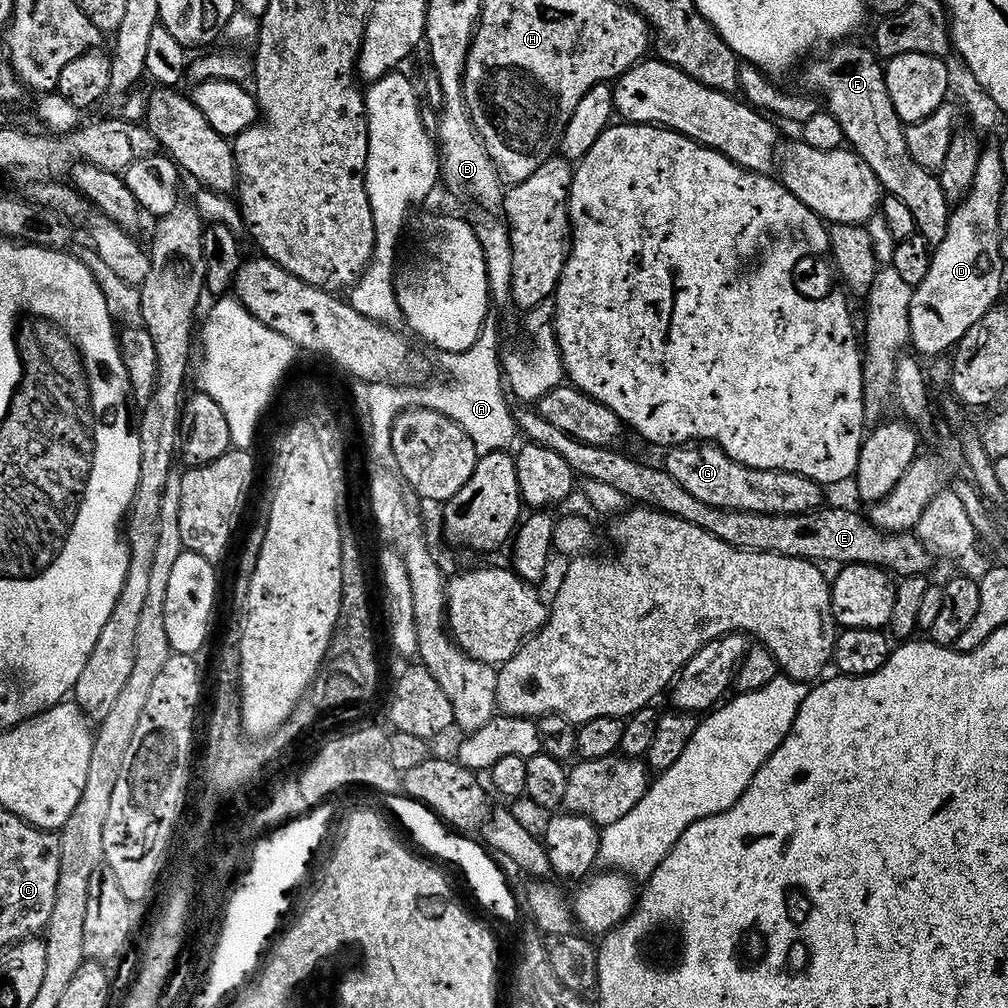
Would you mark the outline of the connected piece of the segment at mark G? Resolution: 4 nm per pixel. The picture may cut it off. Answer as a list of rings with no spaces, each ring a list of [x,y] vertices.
[[[699,440],[677,443],[667,449],[668,457],[662,467],[675,482],[700,502],[714,508],[726,508],[730,512],[760,512],[772,514],[788,508],[786,484],[779,475],[755,472],[753,468],[734,462],[717,444]]]

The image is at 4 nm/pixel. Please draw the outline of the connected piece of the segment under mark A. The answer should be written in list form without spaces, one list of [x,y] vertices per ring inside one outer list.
[[[490,310],[483,323],[478,342],[465,352],[440,350],[436,361],[450,368],[450,378],[454,378],[454,390],[460,390],[460,418],[455,421],[462,425],[474,442],[475,452],[481,456],[491,456],[505,451],[518,436],[515,413],[510,412],[506,402],[506,382],[501,366],[500,318],[496,311]]]

